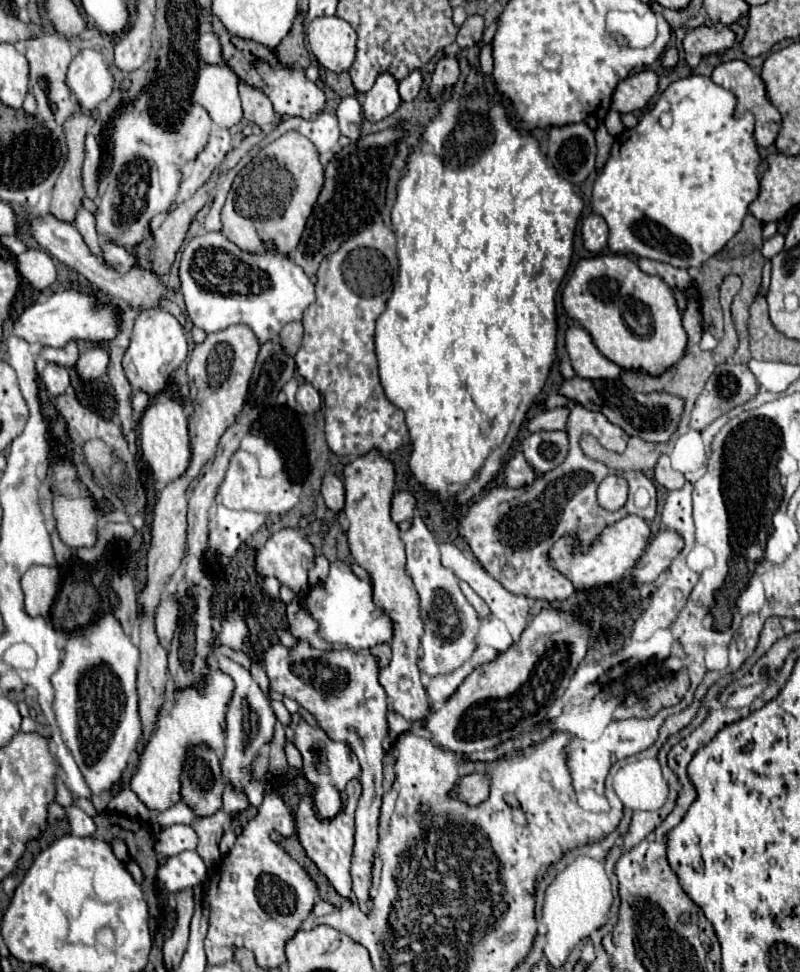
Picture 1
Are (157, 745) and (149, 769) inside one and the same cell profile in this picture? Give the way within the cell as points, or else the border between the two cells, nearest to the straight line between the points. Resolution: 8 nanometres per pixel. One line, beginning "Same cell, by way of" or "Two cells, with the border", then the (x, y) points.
Same cell, by way of (152, 757)

